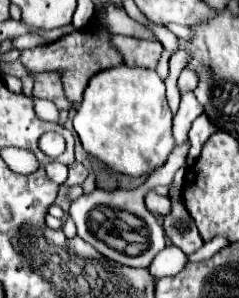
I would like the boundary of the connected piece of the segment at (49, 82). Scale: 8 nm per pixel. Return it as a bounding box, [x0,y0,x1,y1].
[32,71,74,109]

